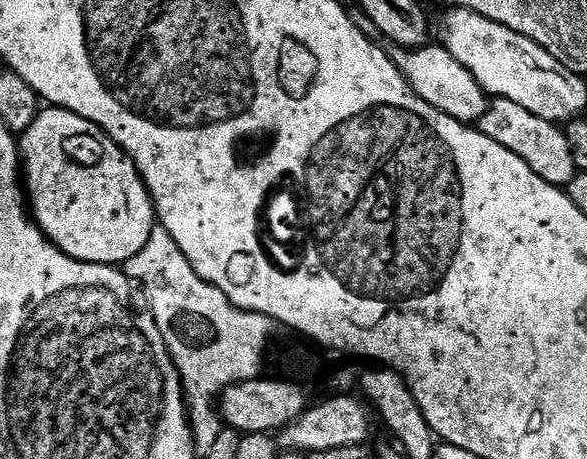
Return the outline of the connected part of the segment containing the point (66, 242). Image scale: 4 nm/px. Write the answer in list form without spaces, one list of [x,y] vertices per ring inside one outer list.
[[[45,106],[38,111],[35,122],[19,136],[19,151],[23,161],[23,188],[27,193],[28,203],[31,205],[31,215],[33,221],[41,227],[41,233],[51,241],[57,249],[63,254],[67,254],[71,258],[75,258],[79,262],[87,262],[88,264],[108,264],[110,266],[123,266],[131,258],[135,258],[135,254],[139,254],[139,250],[143,250],[143,246],[147,246],[147,238],[151,238],[153,229],[158,227],[157,211],[153,208],[153,199],[149,196],[149,191],[138,174],[136,166],[130,160],[129,155],[119,147],[105,131],[97,124],[93,124],[87,118],[83,118],[79,114],[75,114],[66,108],[58,108],[56,106]]]

